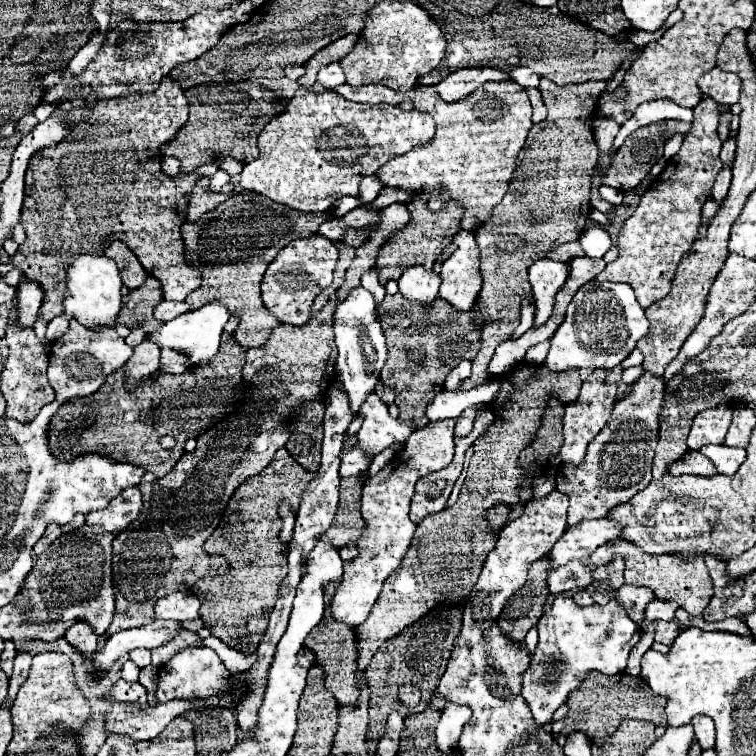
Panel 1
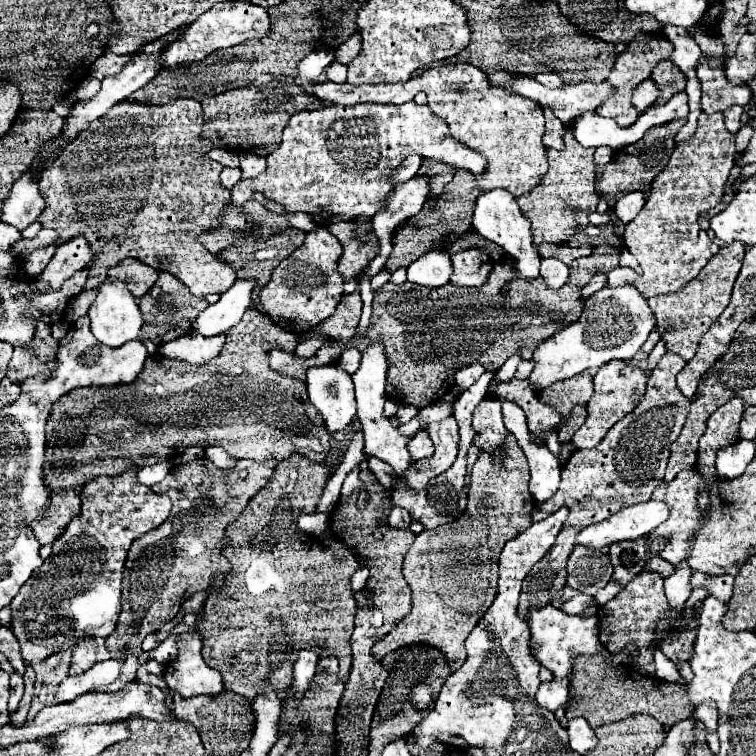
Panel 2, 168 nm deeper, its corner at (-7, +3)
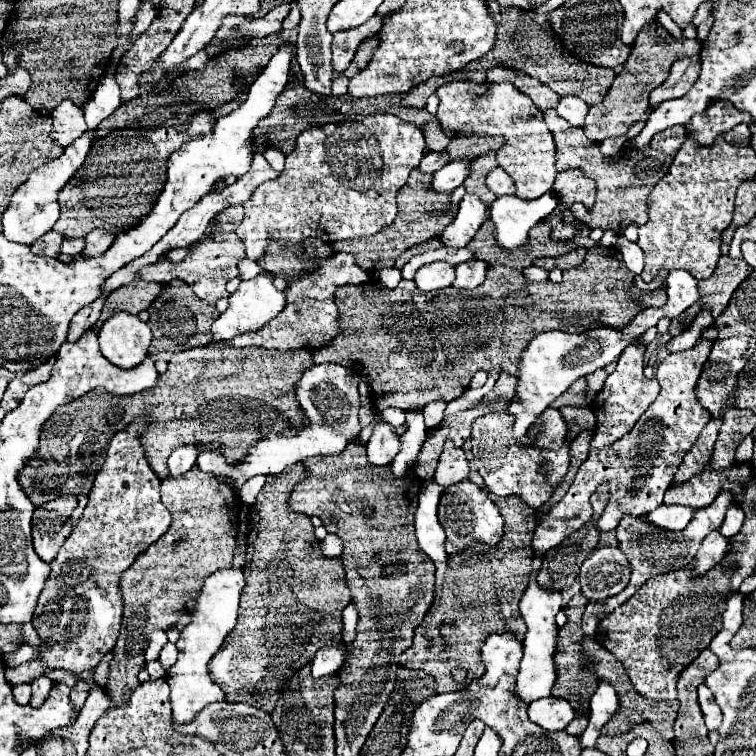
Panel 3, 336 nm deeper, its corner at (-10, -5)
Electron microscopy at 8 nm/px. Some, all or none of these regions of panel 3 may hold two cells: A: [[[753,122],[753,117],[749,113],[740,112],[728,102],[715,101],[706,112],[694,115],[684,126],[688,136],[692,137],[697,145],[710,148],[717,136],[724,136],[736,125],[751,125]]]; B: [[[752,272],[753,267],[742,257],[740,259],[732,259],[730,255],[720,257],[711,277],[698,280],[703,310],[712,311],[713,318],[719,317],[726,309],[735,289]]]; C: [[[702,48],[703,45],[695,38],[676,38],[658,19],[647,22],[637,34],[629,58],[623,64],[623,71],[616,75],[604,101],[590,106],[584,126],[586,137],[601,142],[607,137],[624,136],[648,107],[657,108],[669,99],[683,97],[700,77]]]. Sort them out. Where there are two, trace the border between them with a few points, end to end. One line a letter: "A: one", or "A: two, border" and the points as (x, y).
A: one
B: one
C: two, border (699, 52), (679, 57), (670, 66), (666, 79), (649, 95), (650, 106)

